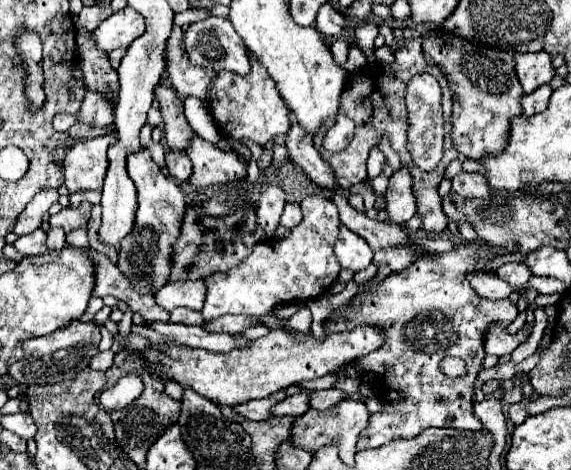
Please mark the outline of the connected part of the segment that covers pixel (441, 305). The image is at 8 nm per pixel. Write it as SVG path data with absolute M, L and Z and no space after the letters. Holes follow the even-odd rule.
M468 243L468 245L458 245L450 253L442 253L438 257L418 257L412 267L400 271L400 273L390 273L384 277L380 283L372 287L364 287L358 295L364 293L364 299L360 301L360 307L348 307L344 313L340 313L336 319L326 319L324 327L328 331L350 331L354 325L370 325L378 327L384 333L384 345L362 359L356 359L356 363L364 371L364 381L370 383L378 399L384 403L384 411L370 415L368 427L360 433L360 439L356 443L356 449L372 449L380 447L388 441L406 437L412 439L416 437L422 429L426 427L452 427L452 429L462 429L462 431L482 431L484 425L480 419L476 419L472 411L472 395L474 395L474 381L482 369L484 361L484 331L492 323L512 323L518 315L516 305L512 305L508 299L502 301L486 301L480 299L468 285L468 271L474 271L474 257L480 255L494 255L494 251L486 245L480 243ZM444 357L460 357L466 361L468 375L462 379L448 379L442 369L440 361Z

